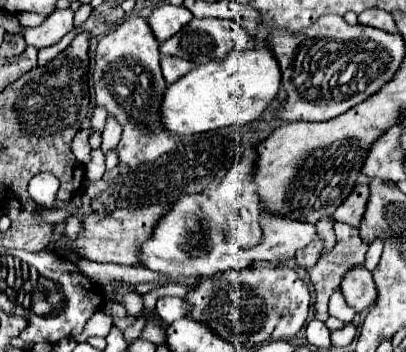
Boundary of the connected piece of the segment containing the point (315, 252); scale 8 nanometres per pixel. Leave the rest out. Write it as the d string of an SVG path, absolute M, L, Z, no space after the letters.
M315 236L315 238L311 240L311 244L305 246L303 250L299 250L299 254L295 256L295 258L297 258L297 264L299 264L301 268L313 266L313 264L319 260L321 250L323 250L323 240L321 240L321 236Z

